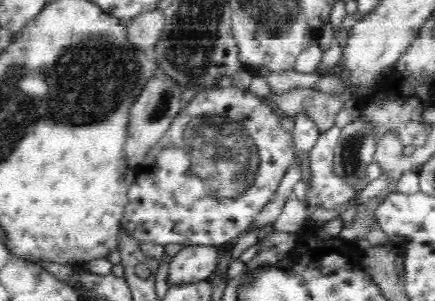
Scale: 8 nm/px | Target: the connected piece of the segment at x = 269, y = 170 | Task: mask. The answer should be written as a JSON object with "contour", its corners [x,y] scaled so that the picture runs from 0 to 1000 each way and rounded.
{"contour":[[[540,286],[490,289],[448,312],[430,352],[416,362],[407,389],[398,395],[398,409],[379,449],[345,495],[322,555],[313,558],[313,591],[294,625],[294,671],[276,754],[324,811],[347,801],[377,817],[389,807],[414,807],[423,817],[501,817],[543,801],[577,754],[577,741],[586,734],[586,721],[595,714],[600,694],[623,668],[660,555],[680,528],[671,439],[646,422],[646,392],[648,382],[618,336],[572,306],[570,296],[556,299]]]}

